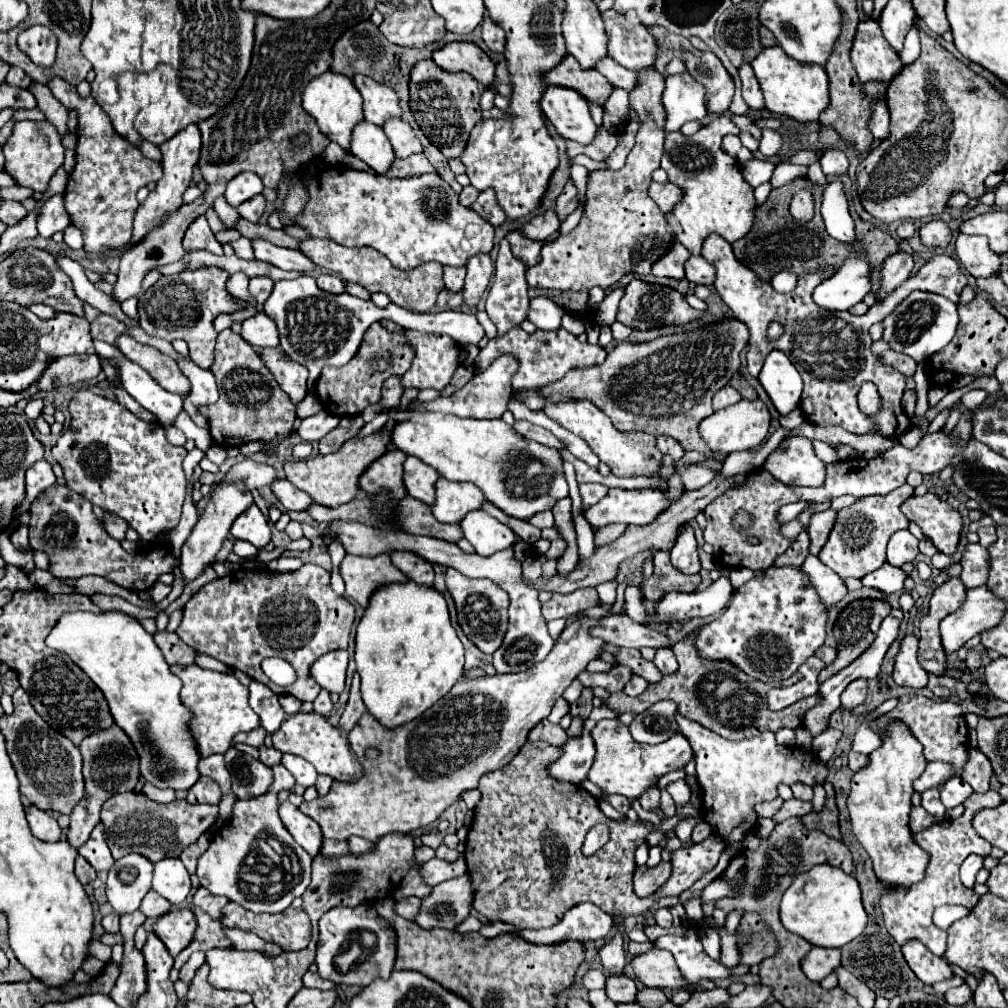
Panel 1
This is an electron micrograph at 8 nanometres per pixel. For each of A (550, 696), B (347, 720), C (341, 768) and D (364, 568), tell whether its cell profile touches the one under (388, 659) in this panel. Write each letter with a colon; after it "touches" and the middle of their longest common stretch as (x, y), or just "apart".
A: touches (415, 717)
B: touches (360, 692)
C: apart
D: touches (381, 587)

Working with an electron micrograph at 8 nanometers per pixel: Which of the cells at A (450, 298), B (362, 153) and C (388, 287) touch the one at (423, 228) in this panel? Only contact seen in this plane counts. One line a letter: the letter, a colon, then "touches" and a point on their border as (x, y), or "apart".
A: apart
B: touches (379, 174)
C: touches (379, 252)

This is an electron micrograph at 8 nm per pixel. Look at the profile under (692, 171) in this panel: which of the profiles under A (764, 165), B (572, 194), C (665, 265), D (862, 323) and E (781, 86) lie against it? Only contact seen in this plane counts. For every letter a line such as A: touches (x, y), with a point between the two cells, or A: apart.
A: touches (744, 177)
B: apart
C: touches (684, 246)
D: touches (718, 235)
E: apart

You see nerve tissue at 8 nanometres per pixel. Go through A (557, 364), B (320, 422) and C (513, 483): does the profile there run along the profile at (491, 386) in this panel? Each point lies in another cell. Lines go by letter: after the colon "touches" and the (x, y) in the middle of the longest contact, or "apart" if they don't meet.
A: touches (498, 357)
B: apart
C: touches (455, 415)

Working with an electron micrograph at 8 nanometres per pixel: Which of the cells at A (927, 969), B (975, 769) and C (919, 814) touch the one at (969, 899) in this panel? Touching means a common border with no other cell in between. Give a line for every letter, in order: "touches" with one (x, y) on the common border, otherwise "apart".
A: touches (925, 946)
B: touches (981, 792)
C: touches (926, 828)

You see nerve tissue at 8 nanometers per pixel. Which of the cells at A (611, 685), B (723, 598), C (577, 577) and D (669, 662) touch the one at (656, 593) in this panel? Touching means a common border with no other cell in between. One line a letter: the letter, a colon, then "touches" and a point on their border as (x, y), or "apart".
A: apart
B: touches (677, 591)
C: touches (661, 550)
D: apart

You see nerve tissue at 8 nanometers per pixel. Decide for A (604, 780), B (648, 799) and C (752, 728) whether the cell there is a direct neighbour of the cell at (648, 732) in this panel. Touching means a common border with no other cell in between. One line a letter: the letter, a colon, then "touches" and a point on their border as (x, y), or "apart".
A: touches (649, 743)
B: apart
C: touches (659, 701)

